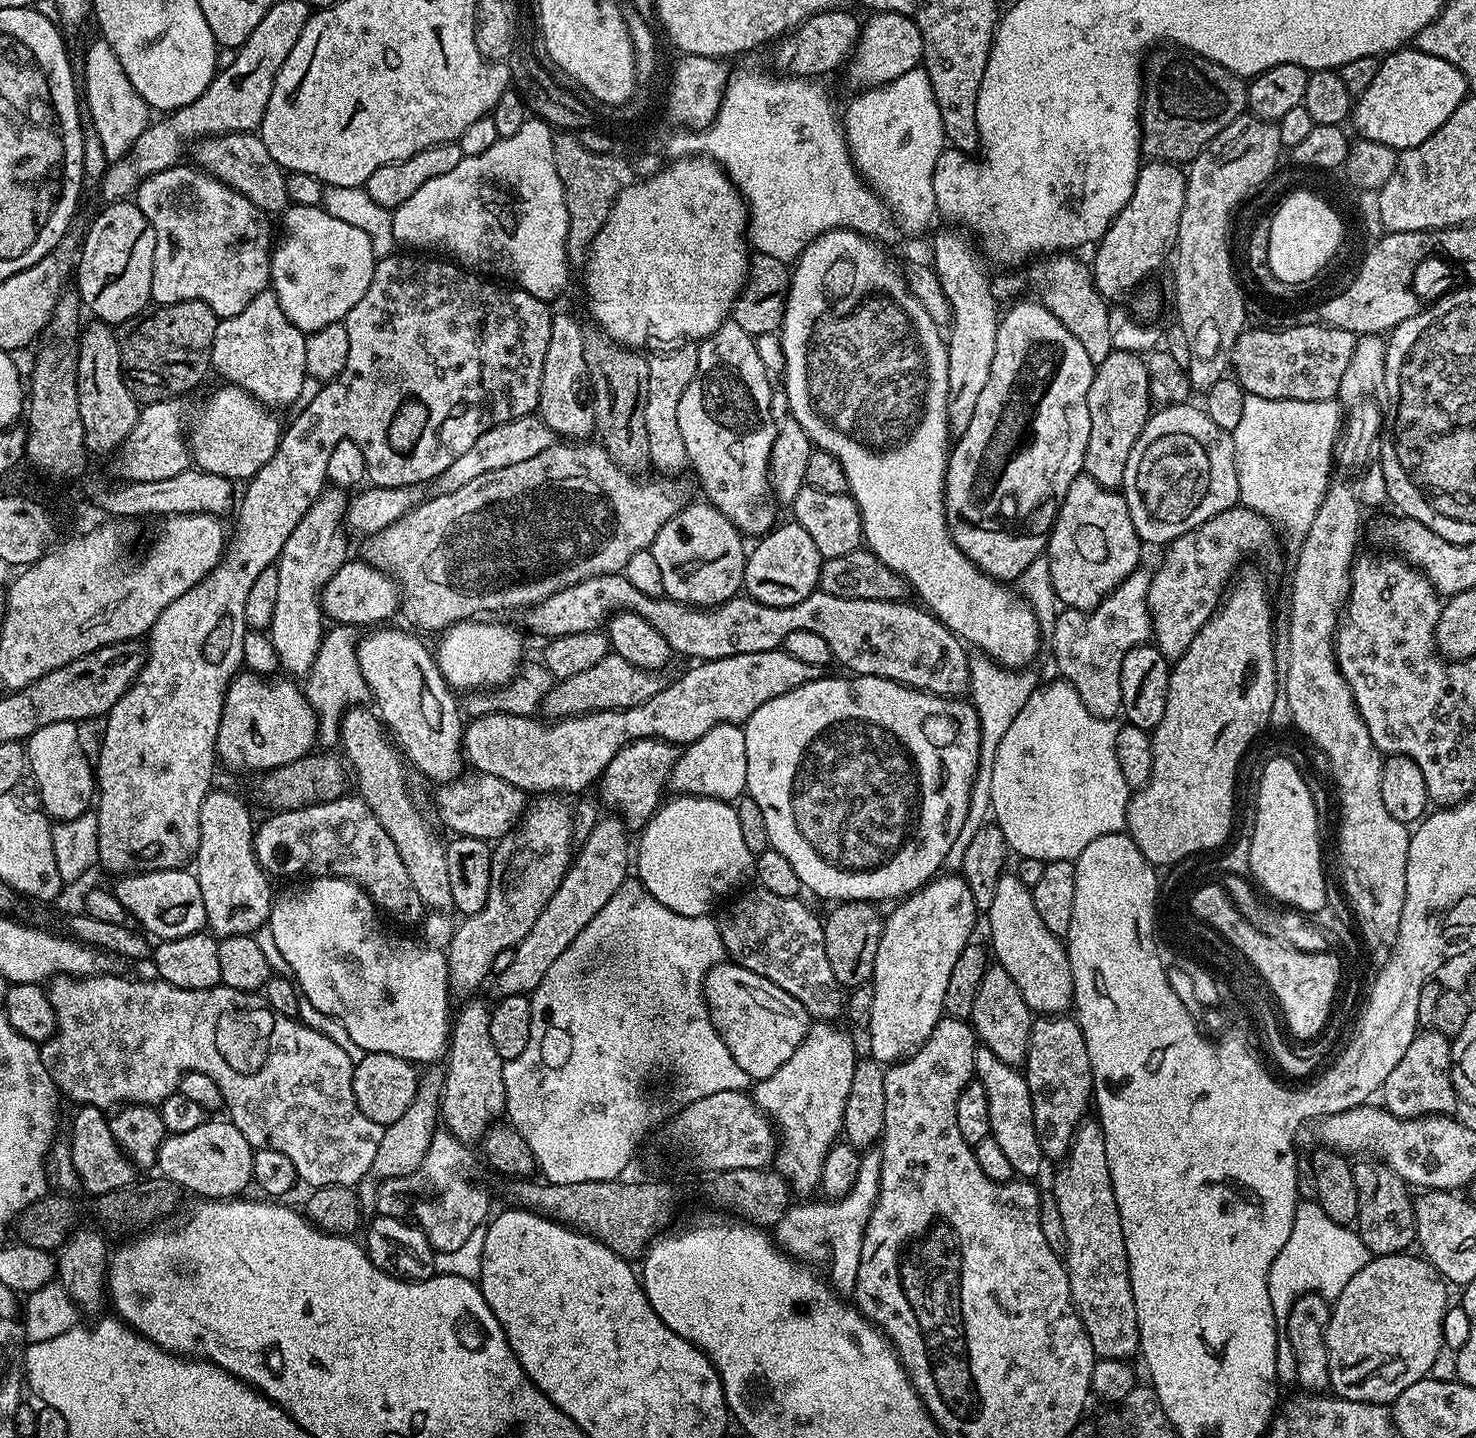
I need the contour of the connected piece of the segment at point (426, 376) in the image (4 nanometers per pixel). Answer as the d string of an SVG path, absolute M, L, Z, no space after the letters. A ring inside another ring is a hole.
M420 254L387 255L377 259L374 278L370 282L370 290L362 294L358 306L346 314L342 321L346 326L346 334L350 337L350 354L346 354L346 366L342 374L338 374L335 380L327 381L321 387L314 399L299 410L300 413L292 420L292 425L285 427L280 435L278 446L274 450L274 458L258 470L251 480L247 481L244 497L239 497L236 516L236 532L231 533L226 545L226 551L220 564L212 572L205 576L202 582L198 582L182 598L170 602L162 614L158 614L158 622L154 622L152 631L146 637L146 659L144 669L141 670L135 684L129 688L126 695L118 698L118 702L106 714L104 724L104 741L100 744L100 761L95 761L95 783L98 785L98 803L94 811L97 814L96 836L97 854L99 863L104 863L115 874L136 874L141 870L170 870L171 868L184 868L193 863L198 850L198 834L200 823L198 822L198 810L202 810L204 796L210 790L208 784L212 780L212 767L217 767L216 739L220 729L220 719L224 713L224 695L228 693L230 682L241 671L244 662L244 638L249 631L246 622L246 598L250 598L250 590L254 587L258 574L262 570L273 567L279 561L282 546L286 546L286 538L298 526L302 516L309 510L311 504L324 492L328 475L326 474L326 462L330 462L330 454L338 442L349 440L362 450L362 458L366 458L368 467L367 479L377 488L411 488L421 486L427 482L435 481L437 476L443 474L450 462L462 458L474 441L486 430L498 426L502 422L510 422L519 416L526 416L537 411L540 403L540 387L542 386L542 366L546 362L546 346L550 346L550 326L552 325L553 309L545 301L534 298L529 292L524 292L515 286L505 286L500 282L493 282L483 275L477 274L455 262L449 262L444 258L428 258L423 260Z

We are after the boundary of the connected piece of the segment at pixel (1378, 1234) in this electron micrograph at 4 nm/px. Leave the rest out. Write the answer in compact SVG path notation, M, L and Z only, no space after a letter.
M1360 1158L1352 1164L1354 1174L1354 1190L1358 1190L1358 1214L1356 1215L1355 1231L1359 1232L1362 1242L1368 1248L1372 1256L1394 1256L1409 1251L1408 1247L1416 1244L1416 1210L1414 1196L1409 1185L1404 1183L1403 1178L1394 1174L1390 1166L1375 1158Z

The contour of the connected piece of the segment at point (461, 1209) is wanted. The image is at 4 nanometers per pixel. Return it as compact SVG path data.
M437 1130L432 1136L432 1151L430 1162L425 1162L419 1172L412 1172L408 1176L393 1176L391 1180L383 1181L376 1195L375 1211L382 1216L407 1217L408 1211L412 1211L411 1219L424 1231L430 1246L436 1252L449 1252L458 1250L474 1230L481 1227L489 1219L488 1192L479 1188L474 1181L468 1180L472 1174L472 1156L469 1149L454 1134L447 1130Z

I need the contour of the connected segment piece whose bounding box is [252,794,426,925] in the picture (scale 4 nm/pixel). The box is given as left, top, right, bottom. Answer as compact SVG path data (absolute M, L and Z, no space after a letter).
M345 794L337 800L321 800L272 815L276 816L261 828L259 825L252 838L256 860L269 877L296 876L304 871L312 878L337 876L360 885L385 917L393 916L400 924L419 925L423 921L424 903L410 882L402 858L398 858L394 842L390 842L390 834L382 830L382 822L359 795Z

